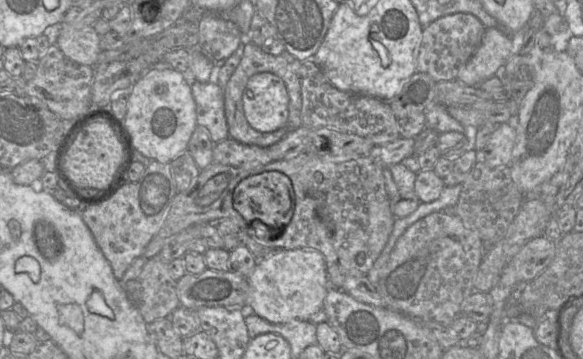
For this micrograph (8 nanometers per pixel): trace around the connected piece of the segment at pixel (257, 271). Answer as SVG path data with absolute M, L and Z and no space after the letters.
M309 248L273 250L257 261L247 281L247 307L253 314L272 324L284 324L293 320L310 321L313 314L323 309L329 289L325 260L320 252Z

